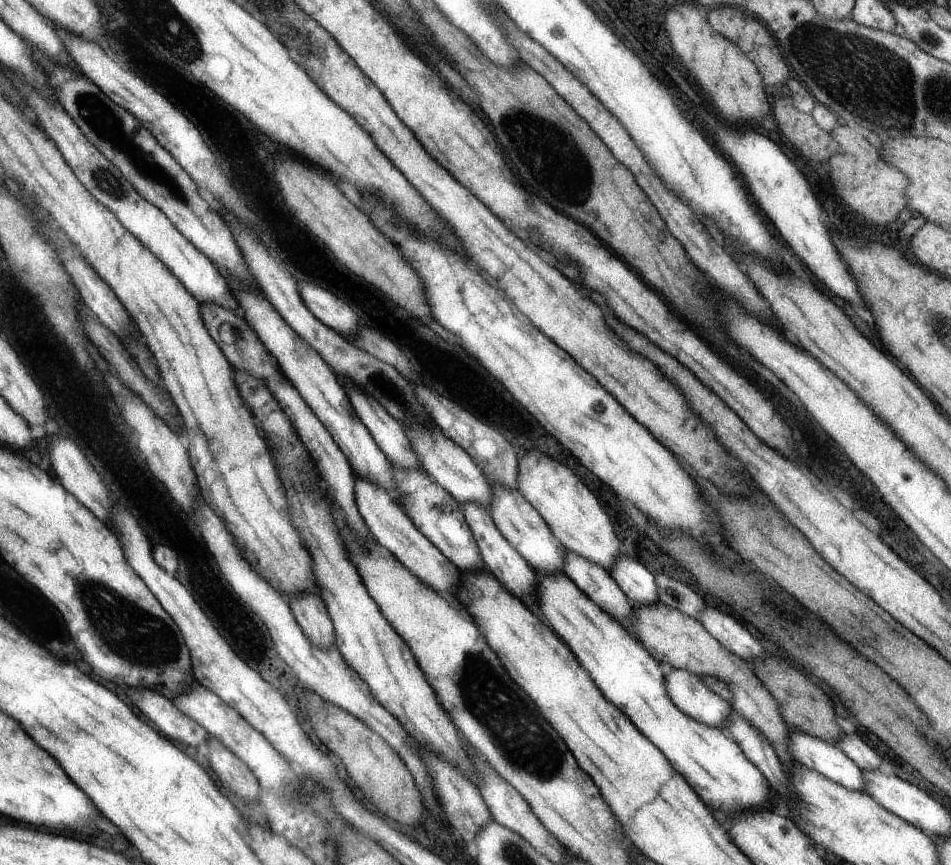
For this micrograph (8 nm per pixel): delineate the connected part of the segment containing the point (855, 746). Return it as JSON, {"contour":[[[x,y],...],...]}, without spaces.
{"contour":[[[842,733],[835,742],[835,745],[842,750],[852,762],[855,762],[862,771],[873,771],[880,769],[882,772],[891,770],[891,764],[884,762],[878,752],[875,752],[860,740],[857,733]]]}

